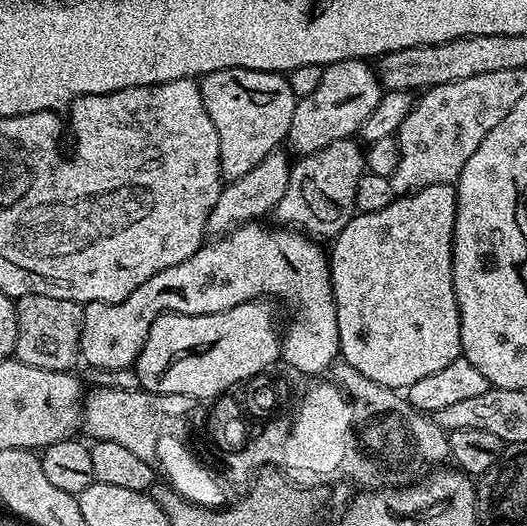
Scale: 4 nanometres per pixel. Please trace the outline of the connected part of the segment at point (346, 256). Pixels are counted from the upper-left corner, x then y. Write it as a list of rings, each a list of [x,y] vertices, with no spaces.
[[[453,184],[429,185],[423,189],[417,189],[414,193],[395,196],[394,201],[388,203],[388,207],[384,207],[381,211],[355,212],[354,218],[346,224],[344,231],[340,231],[337,237],[333,238],[331,245],[334,246],[329,246],[330,282],[336,303],[336,323],[340,327],[340,357],[345,364],[356,367],[360,375],[368,375],[372,383],[380,383],[395,391],[405,391],[412,383],[425,379],[435,371],[441,371],[443,367],[448,367],[448,363],[462,356],[460,311],[452,283],[452,243],[454,242],[454,216],[457,210],[458,194]]]

